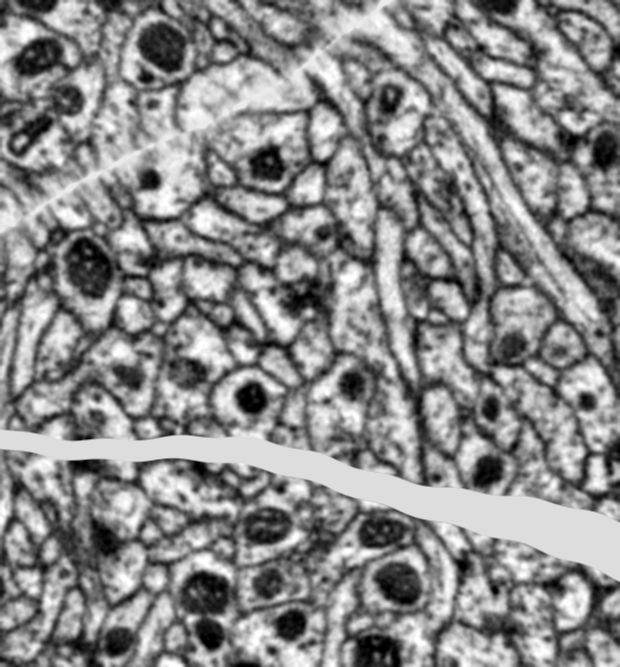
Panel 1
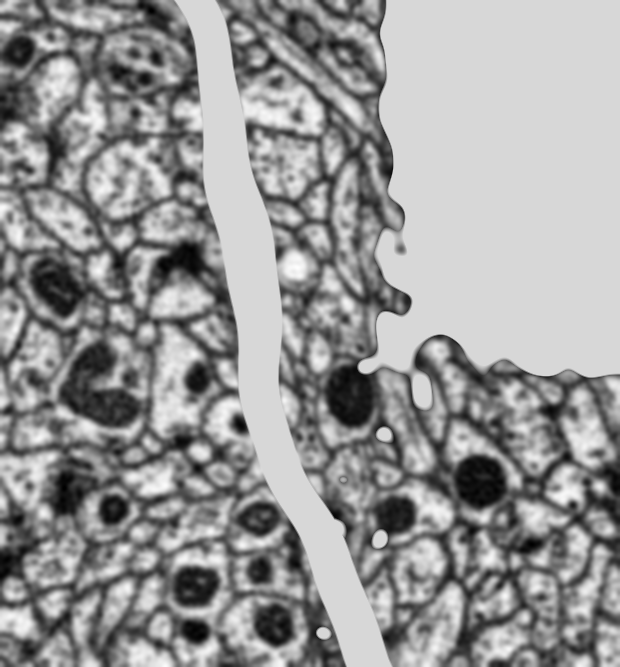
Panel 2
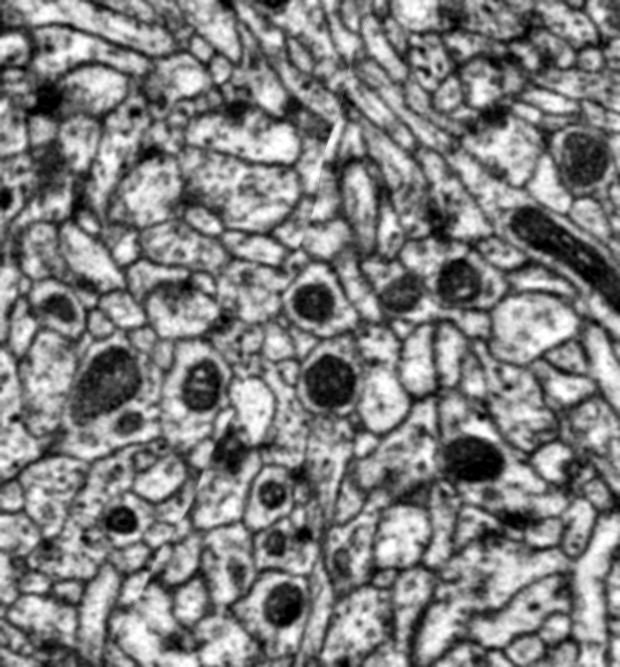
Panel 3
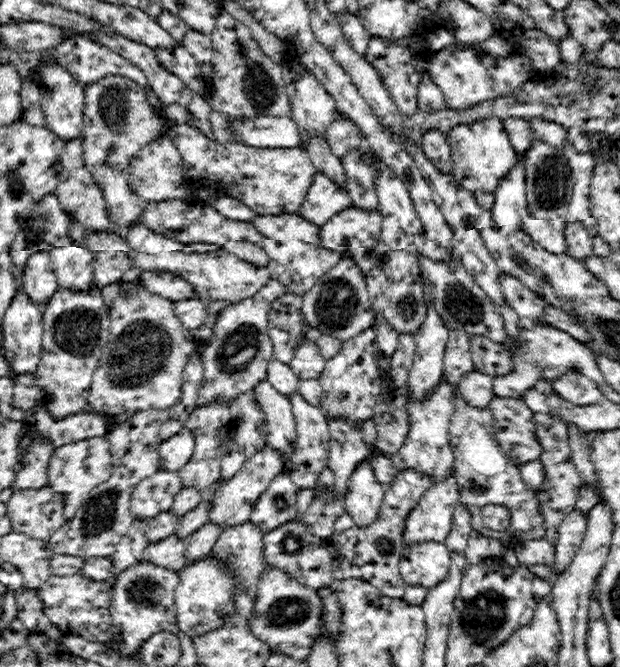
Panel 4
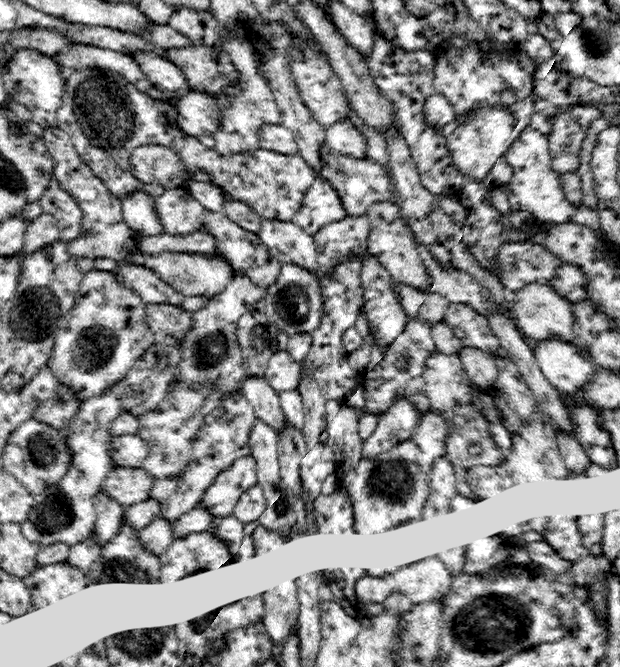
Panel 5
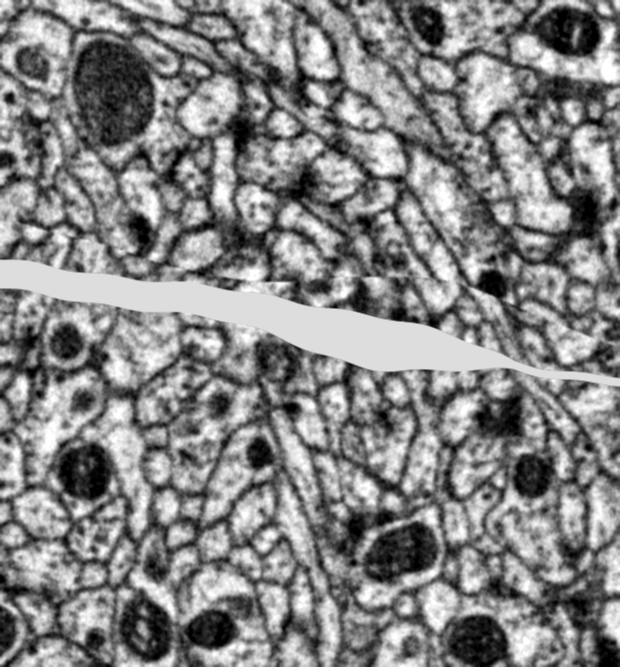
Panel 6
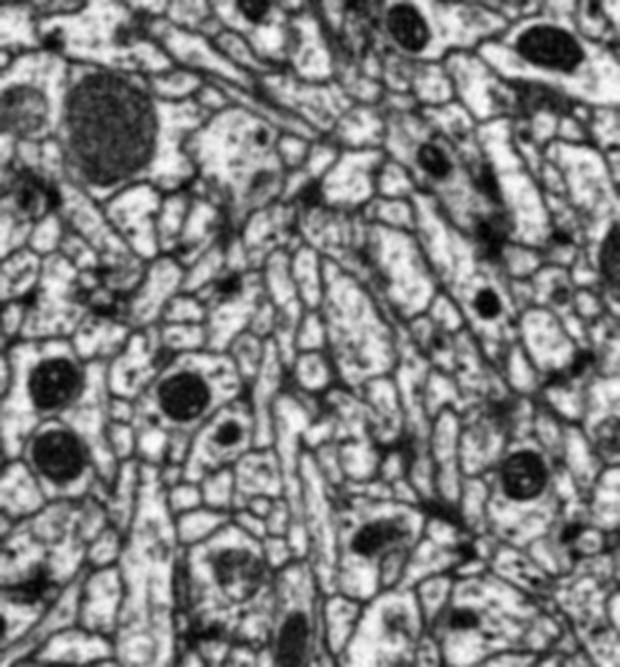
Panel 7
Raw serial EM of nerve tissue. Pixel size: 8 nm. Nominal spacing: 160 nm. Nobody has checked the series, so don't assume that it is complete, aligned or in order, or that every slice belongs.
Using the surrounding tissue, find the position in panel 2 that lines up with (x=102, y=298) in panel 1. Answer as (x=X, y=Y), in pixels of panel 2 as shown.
(x=74, y=327)

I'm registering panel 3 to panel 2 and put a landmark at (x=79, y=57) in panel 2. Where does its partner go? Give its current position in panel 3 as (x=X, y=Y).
(x=118, y=76)

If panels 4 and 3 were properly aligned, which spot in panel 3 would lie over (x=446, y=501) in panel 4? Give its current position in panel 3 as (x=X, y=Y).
(x=429, y=472)

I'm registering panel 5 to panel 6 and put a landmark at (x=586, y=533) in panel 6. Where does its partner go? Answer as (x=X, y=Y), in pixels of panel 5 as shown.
(x=603, y=529)

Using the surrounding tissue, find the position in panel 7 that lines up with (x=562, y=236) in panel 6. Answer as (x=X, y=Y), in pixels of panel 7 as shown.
(x=558, y=249)

